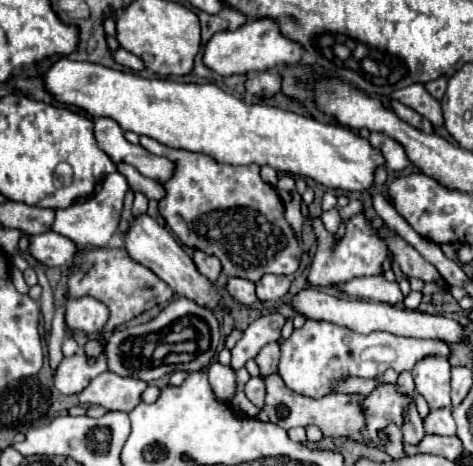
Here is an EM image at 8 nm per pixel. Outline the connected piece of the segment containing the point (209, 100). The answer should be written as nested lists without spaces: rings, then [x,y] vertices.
[[[62,57],[48,71],[42,73],[44,89],[60,103],[74,105],[84,109],[90,117],[110,117],[124,131],[132,131],[136,135],[146,135],[156,139],[162,145],[184,149],[192,153],[210,155],[216,163],[228,165],[270,165],[280,173],[310,177],[316,183],[328,189],[344,189],[344,191],[364,191],[370,189],[374,179],[374,169],[384,165],[384,159],[378,149],[374,149],[366,139],[358,137],[352,129],[340,125],[318,123],[310,117],[302,117],[290,111],[282,111],[278,107],[268,105],[246,105],[230,93],[224,93],[214,83],[176,83],[170,79],[146,79],[134,73],[116,71],[110,67],[102,67],[88,61],[70,61]]]

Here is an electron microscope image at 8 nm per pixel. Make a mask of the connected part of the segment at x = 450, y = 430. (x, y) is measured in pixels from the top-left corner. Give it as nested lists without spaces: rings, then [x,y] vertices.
[[[430,409],[430,413],[424,417],[424,431],[428,435],[454,435],[456,423],[450,409]]]

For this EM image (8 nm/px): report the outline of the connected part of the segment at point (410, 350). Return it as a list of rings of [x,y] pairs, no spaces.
[[[306,319],[302,329],[294,329],[288,339],[280,339],[278,375],[284,379],[286,387],[290,387],[294,393],[320,399],[322,395],[334,393],[336,383],[346,377],[374,379],[374,377],[382,377],[386,369],[394,369],[398,373],[412,371],[414,363],[428,355],[448,357],[450,349],[440,339],[396,337],[386,331],[360,335],[330,321]]]

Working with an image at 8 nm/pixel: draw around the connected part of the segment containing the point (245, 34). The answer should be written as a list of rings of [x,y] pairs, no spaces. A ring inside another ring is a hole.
[[[256,19],[248,21],[236,31],[220,31],[212,35],[212,39],[204,47],[202,61],[208,69],[218,75],[236,75],[236,73],[260,73],[274,65],[296,65],[300,63],[302,47],[294,41],[286,41],[280,35],[276,21],[272,19]]]

